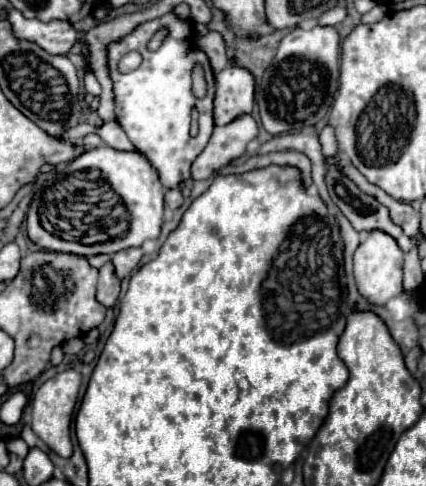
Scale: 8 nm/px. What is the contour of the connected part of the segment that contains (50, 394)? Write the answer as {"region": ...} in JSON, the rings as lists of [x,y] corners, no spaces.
{"region":[[[64,370],[58,372],[54,378],[46,380],[38,392],[34,394],[32,400],[32,430],[40,436],[40,440],[46,442],[50,450],[60,454],[62,458],[72,456],[72,442],[70,442],[70,422],[72,422],[72,412],[78,400],[78,390],[82,384],[82,376],[76,370]]]}

